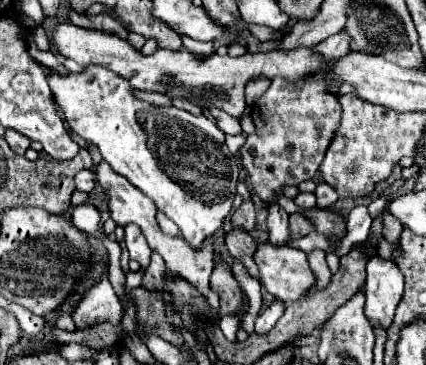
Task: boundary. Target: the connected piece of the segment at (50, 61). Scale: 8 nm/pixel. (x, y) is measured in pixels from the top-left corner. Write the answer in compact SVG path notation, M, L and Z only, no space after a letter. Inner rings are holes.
M28 41L28 52L36 61L47 67L54 68L58 74L68 74L68 70L64 68L62 59L50 51L41 51L37 49L34 41Z

